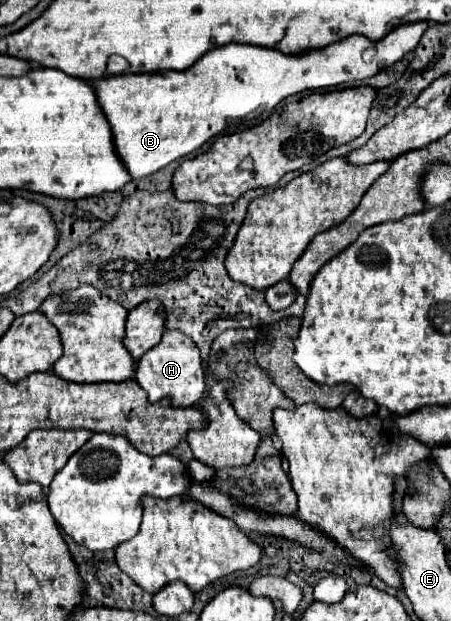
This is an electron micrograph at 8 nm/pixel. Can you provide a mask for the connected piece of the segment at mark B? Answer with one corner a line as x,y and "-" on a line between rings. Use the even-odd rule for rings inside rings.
407,23
391,31
391,35
379,43
371,43
371,39
361,35
351,35
351,39
341,39
339,43
323,47
323,51
307,51
307,55
279,55
265,47
231,43
207,51
191,71
111,75
91,81
91,87
111,125
115,151
121,163
131,179
141,179
197,151
233,119
271,111
285,97
305,89
325,89
373,77
413,51
427,25
429,23

